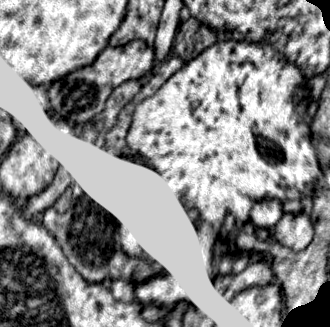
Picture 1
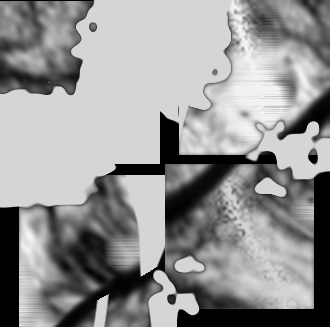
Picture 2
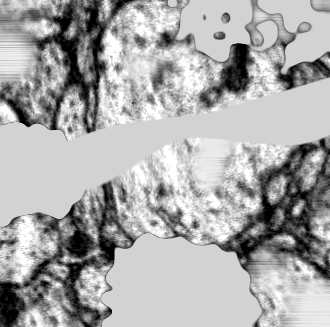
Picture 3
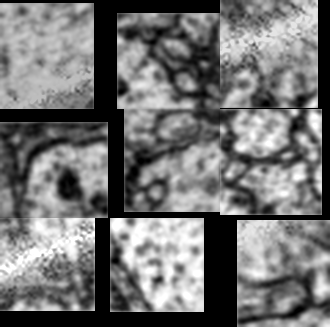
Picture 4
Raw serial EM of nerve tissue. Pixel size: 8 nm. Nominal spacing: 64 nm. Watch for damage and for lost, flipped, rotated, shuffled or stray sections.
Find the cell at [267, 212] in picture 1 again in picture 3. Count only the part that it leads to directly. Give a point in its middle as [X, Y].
[276, 190]

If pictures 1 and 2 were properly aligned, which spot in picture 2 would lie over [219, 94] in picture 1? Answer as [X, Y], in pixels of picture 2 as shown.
[193, 139]

